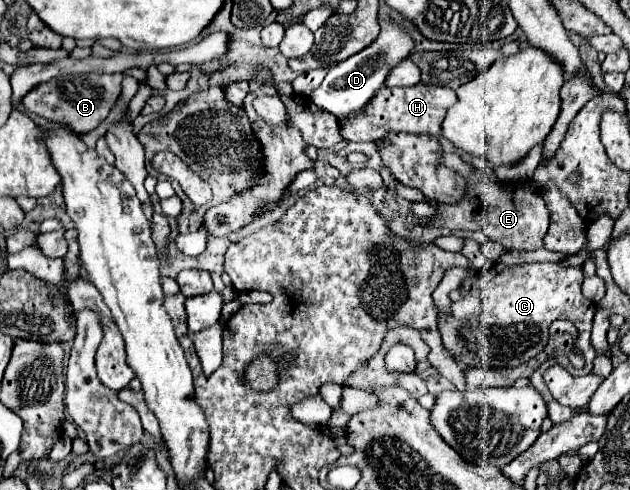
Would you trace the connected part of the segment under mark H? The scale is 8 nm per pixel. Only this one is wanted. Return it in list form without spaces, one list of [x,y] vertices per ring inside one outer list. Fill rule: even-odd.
[[[418,83],[414,87],[382,87],[378,95],[370,99],[362,113],[340,123],[344,141],[374,141],[384,137],[388,131],[406,131],[406,133],[428,133],[438,135],[446,111],[456,103],[456,93],[448,87],[434,87]]]

